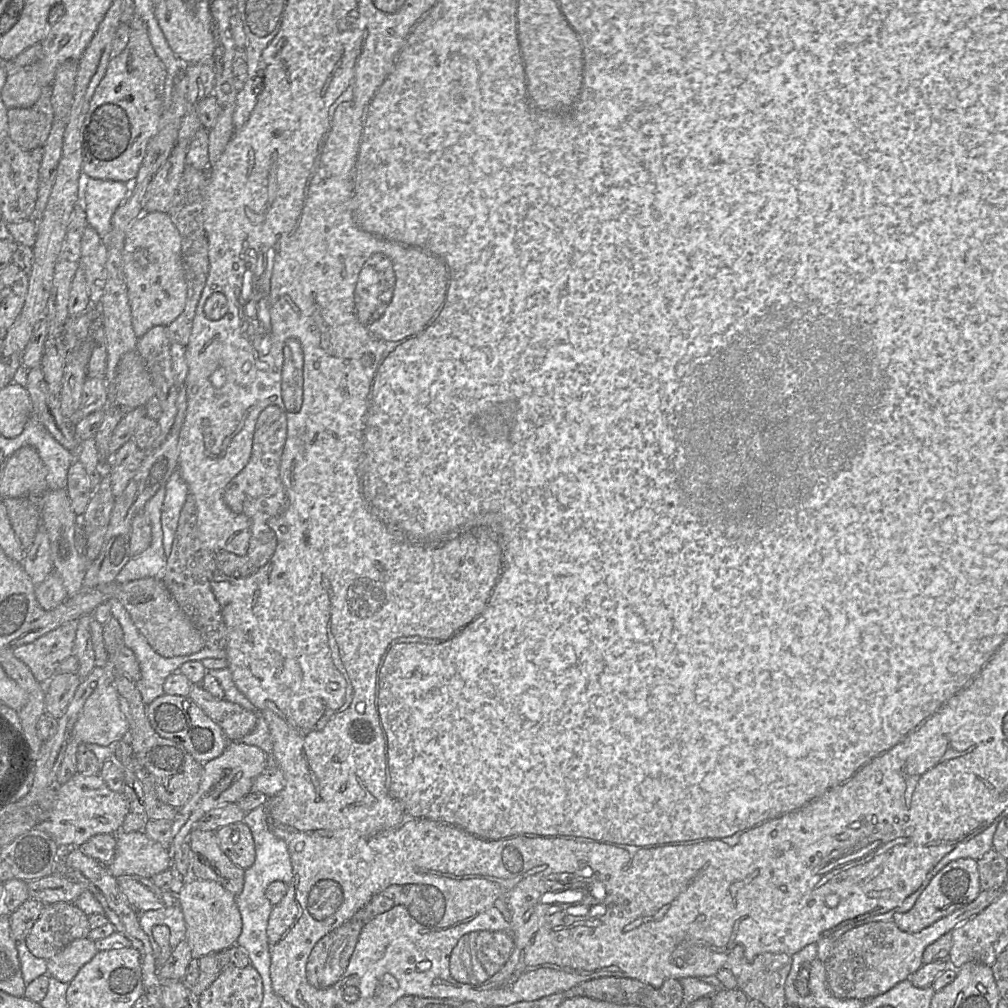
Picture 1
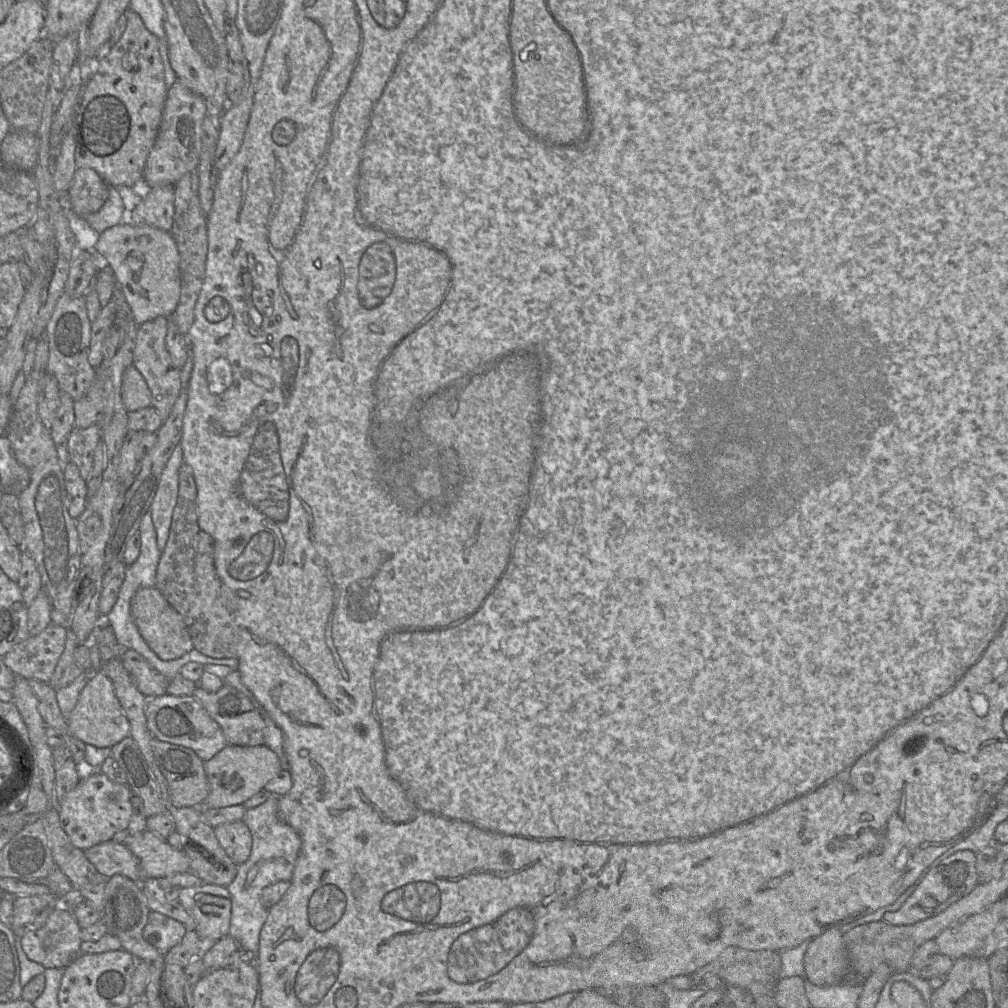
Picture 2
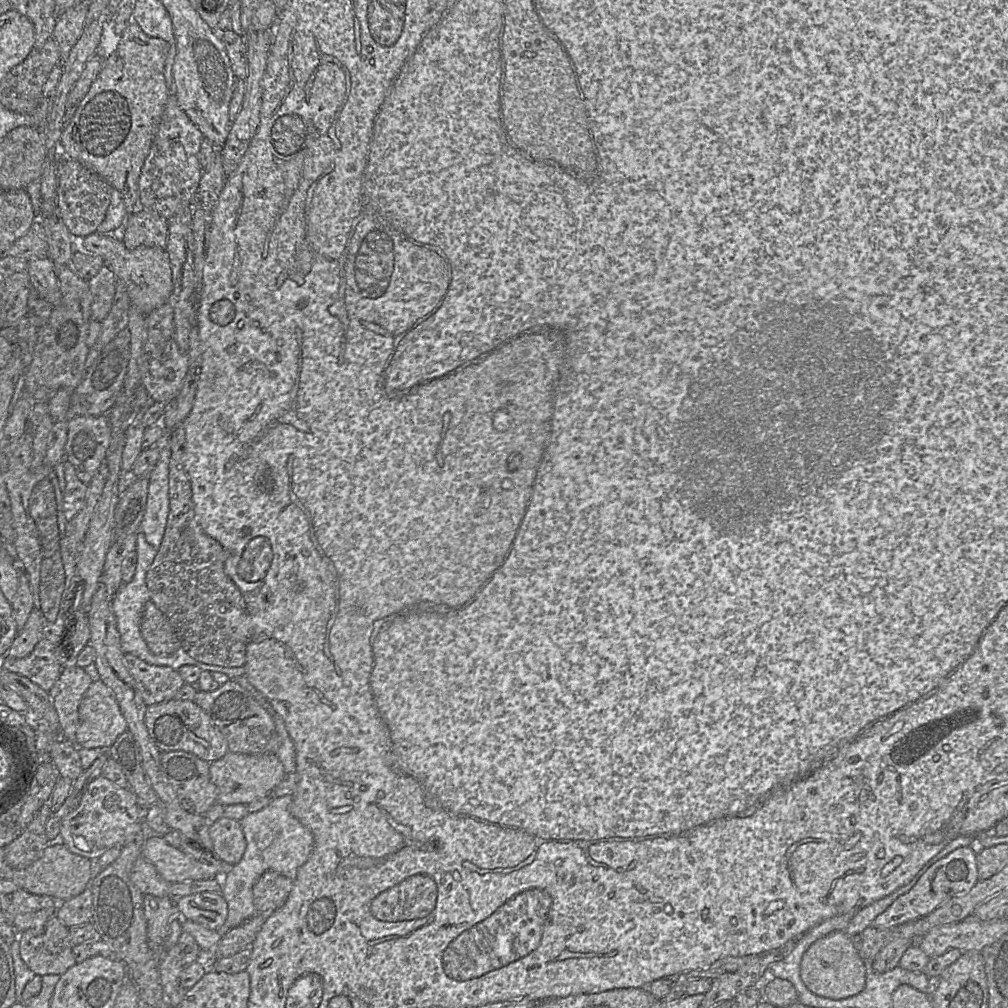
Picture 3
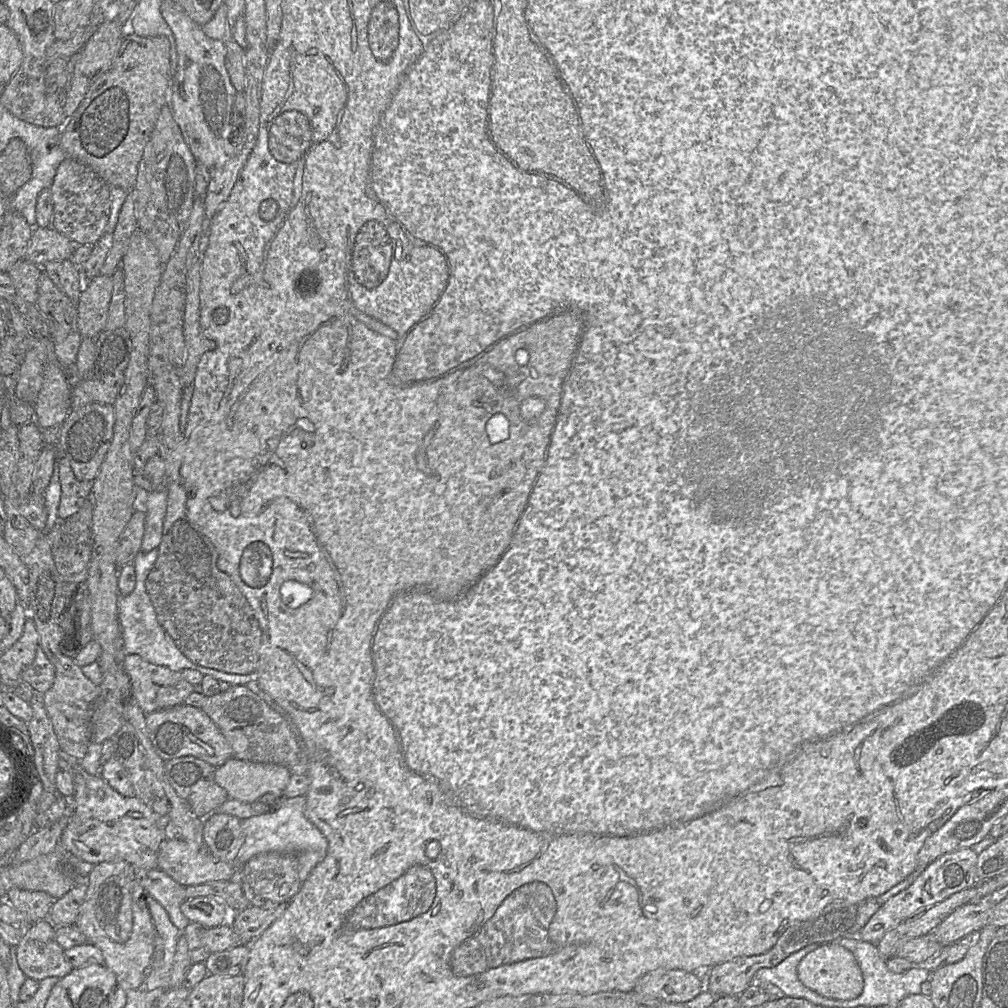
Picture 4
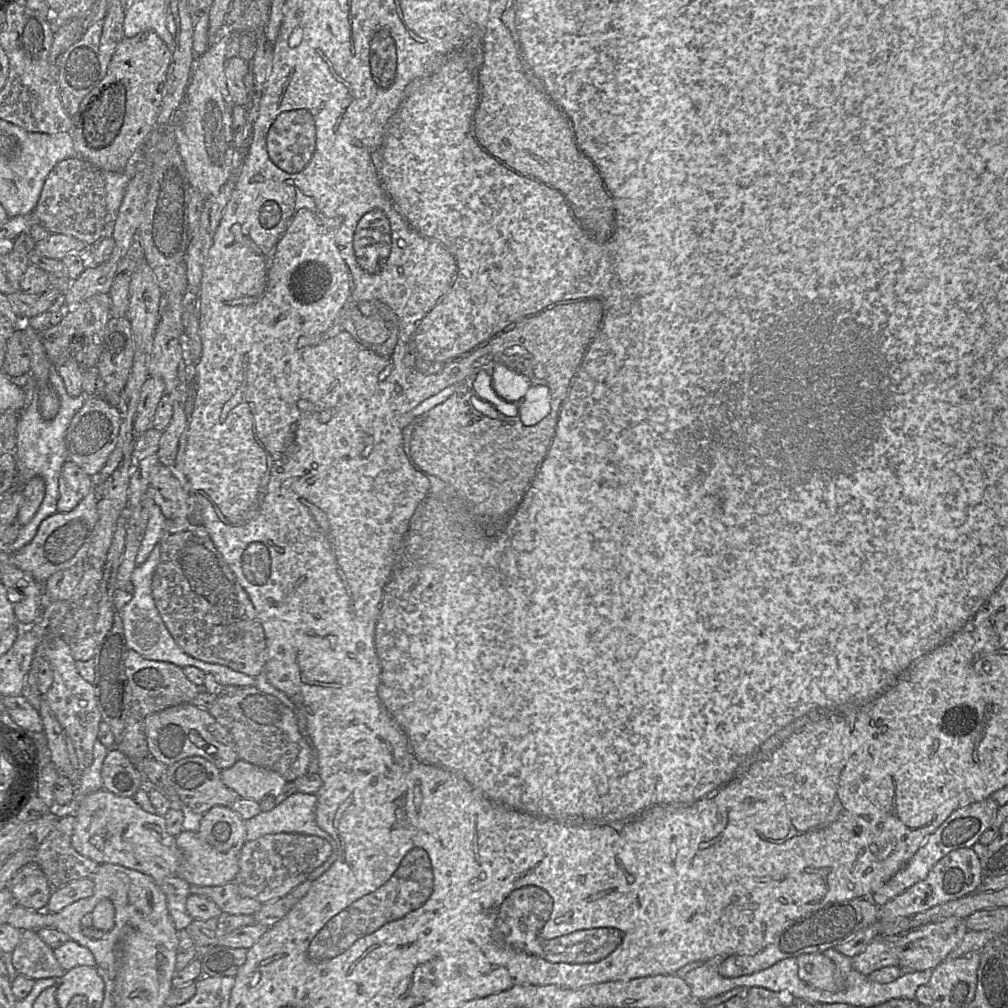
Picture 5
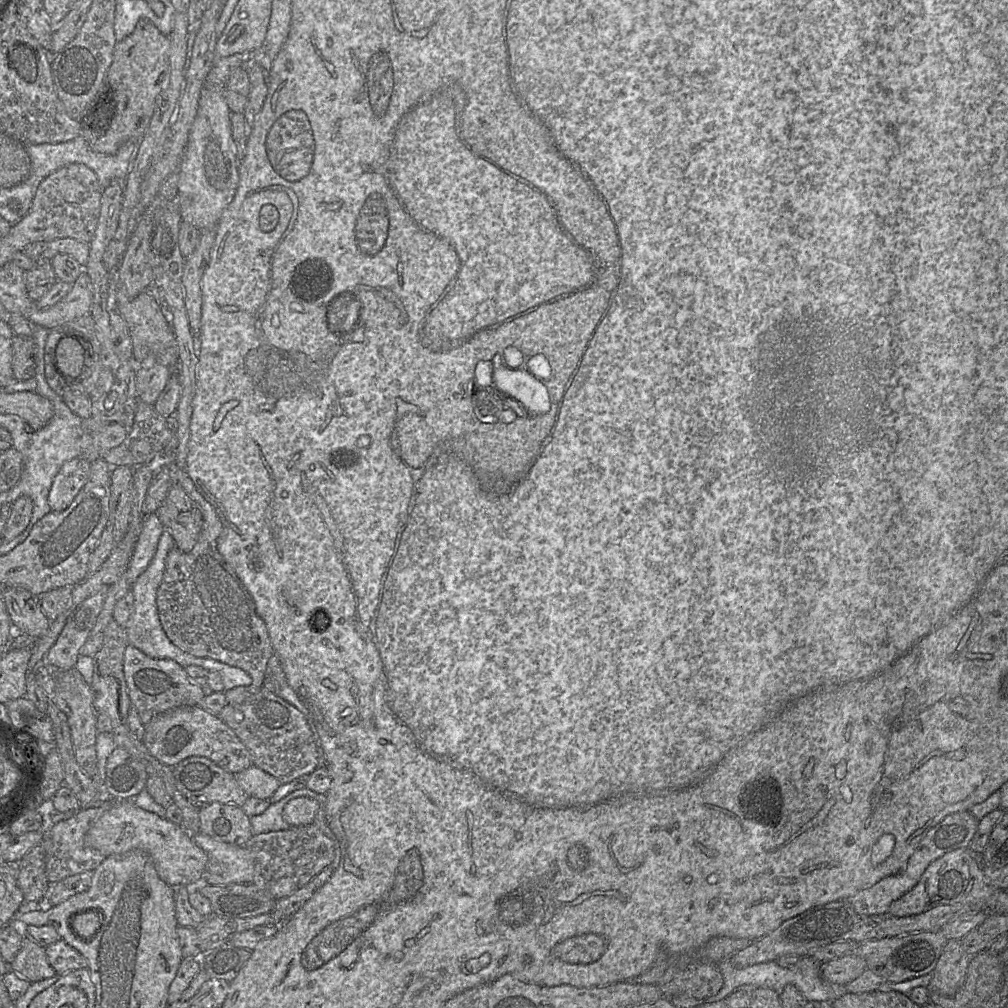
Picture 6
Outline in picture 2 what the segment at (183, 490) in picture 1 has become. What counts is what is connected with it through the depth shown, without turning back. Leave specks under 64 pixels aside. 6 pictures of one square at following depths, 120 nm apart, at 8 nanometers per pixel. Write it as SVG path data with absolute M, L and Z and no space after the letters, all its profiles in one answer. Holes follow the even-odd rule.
M179 444L170 456L161 475L160 483L150 512L157 534L157 547L162 552L167 544L174 508L179 489L179 470L184 463L183 450Z

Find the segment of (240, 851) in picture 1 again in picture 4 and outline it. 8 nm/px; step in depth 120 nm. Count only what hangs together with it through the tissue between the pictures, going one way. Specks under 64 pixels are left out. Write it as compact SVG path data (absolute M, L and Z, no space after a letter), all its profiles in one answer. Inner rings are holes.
M213 812L204 818L203 840L211 854L226 863L233 863L244 843L238 817Z

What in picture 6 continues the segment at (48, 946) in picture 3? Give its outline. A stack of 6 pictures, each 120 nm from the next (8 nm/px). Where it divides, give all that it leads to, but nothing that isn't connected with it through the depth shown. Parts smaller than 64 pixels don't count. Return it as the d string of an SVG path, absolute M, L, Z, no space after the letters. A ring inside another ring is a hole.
M25 935L19 952L10 964L10 970L30 983L56 975L54 968L47 959L45 947Z

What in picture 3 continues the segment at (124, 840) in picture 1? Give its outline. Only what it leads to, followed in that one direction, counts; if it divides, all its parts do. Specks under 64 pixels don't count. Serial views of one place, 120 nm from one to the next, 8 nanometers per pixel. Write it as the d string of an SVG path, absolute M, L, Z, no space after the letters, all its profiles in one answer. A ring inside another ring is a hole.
M163 836L149 838L143 845L142 857L153 864L160 876L170 884L193 880L208 880L214 877L222 877L223 875L215 874L208 865L197 861L192 856L184 853L180 848L169 845Z

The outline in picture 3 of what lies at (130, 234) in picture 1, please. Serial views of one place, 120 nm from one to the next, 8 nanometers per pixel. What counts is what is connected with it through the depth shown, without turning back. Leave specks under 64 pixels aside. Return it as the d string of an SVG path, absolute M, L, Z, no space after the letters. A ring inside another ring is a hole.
M93 233L83 240L83 249L100 256L117 280L124 283L131 306L141 314L148 315L167 301L173 292L172 268L166 249L140 246L127 249L119 236Z

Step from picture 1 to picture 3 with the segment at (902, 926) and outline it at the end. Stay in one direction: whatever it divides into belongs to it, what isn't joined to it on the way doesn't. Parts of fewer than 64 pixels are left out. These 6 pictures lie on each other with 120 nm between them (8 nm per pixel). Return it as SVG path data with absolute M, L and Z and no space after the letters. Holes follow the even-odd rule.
M960 847L935 862L909 892L898 897L875 918L872 926L878 929L889 929L917 920L929 915L945 901L969 892L978 881L976 855L976 847Z

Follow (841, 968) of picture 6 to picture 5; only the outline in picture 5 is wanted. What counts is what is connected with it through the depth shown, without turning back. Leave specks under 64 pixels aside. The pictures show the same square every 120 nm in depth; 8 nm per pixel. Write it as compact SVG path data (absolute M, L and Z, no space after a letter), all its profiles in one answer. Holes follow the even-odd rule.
M877 936L863 952L851 959L853 968L867 976L882 967L899 966L899 956L891 943L891 938L882 936Z

